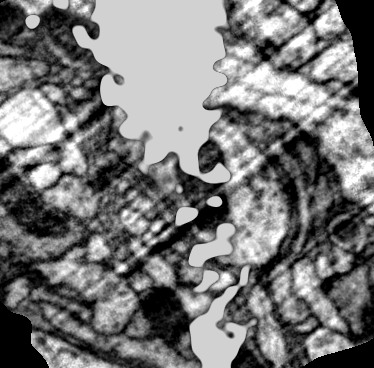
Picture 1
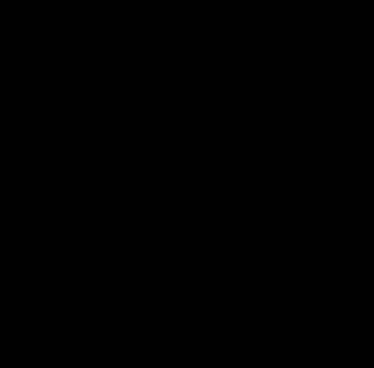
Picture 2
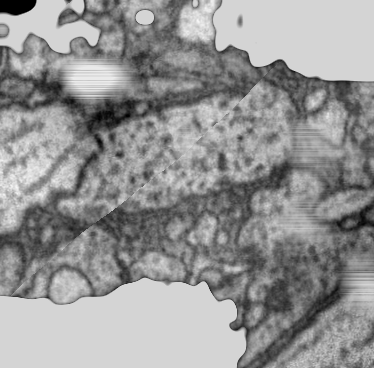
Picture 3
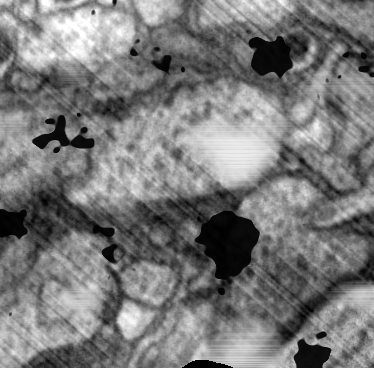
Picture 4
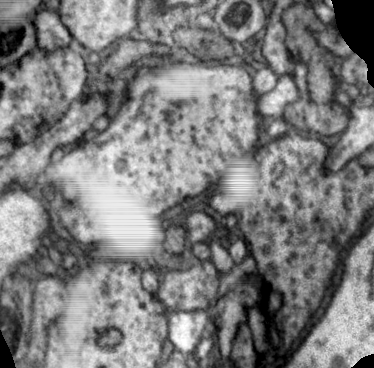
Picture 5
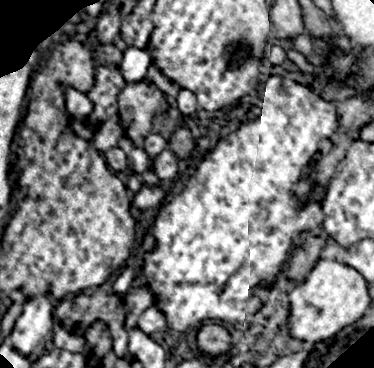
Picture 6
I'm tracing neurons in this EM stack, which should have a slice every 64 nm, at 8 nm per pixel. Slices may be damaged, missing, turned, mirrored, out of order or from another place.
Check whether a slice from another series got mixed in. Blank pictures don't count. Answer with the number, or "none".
none

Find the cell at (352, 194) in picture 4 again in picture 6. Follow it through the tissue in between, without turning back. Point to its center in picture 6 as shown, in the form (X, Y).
(31, 327)

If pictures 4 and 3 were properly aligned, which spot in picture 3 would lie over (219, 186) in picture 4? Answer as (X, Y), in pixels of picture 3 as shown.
(230, 178)

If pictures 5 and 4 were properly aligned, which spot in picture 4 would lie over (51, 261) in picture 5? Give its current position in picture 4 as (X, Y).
(32, 207)

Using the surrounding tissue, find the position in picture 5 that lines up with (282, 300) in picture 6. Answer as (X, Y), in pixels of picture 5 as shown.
(147, 26)

